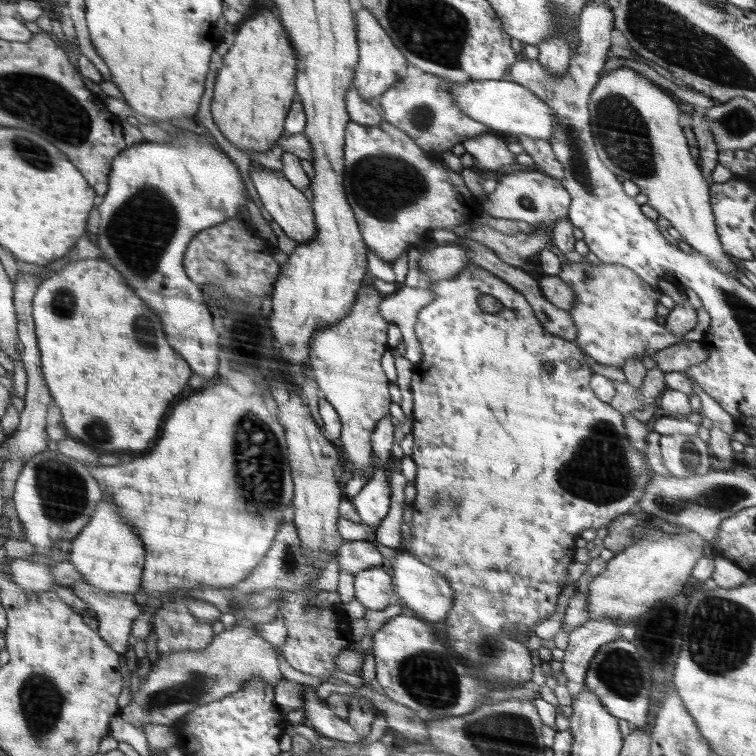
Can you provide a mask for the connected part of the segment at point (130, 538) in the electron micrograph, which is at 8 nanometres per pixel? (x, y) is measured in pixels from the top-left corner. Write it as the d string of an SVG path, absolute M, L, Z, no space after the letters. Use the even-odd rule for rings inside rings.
M102 494L102 500L91 516L89 524L72 541L69 561L83 576L84 583L100 590L134 594L140 590L141 580L144 578L142 568L144 568L146 550L140 538L134 534L134 528L122 522L114 508L118 507L110 496Z

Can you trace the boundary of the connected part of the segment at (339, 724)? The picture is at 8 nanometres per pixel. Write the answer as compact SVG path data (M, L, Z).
M314 687L306 689L302 699L304 699L302 708L304 708L304 713L306 713L304 721L308 720L308 724L321 737L341 740L343 742L364 740L365 737L360 737L346 719L336 717L332 710L329 710L326 701L318 696L318 691Z

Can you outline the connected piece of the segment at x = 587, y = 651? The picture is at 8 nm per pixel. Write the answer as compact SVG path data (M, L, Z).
M588 620L569 634L561 671L573 700L585 688L585 674L592 657L600 646L619 638L619 628L620 624L611 620L600 620L595 625Z

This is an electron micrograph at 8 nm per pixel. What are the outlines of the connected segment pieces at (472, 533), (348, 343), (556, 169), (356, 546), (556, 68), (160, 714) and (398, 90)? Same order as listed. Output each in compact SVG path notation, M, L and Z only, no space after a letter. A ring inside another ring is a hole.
M468 264L458 276L454 276L450 280L432 282L430 291L434 293L434 300L418 311L414 325L414 332L423 355L422 361L413 368L411 378L413 394L413 427L411 433L414 437L411 457L417 466L417 476L413 479L417 494L411 504L412 539L408 542L404 539L401 549L413 553L426 564L440 571L447 581L450 578L450 584L454 584L454 592L458 592L458 604L454 604L454 608L449 612L448 619L445 621L446 627L439 634L450 649L458 652L456 656L462 658L461 663L466 664L467 667L478 668L484 676L487 676L488 680L491 680L492 684L499 688L502 684L530 680L532 668L534 668L532 666L532 654L530 654L532 650L528 650L528 646L524 648L522 644L518 644L516 639L510 640L508 636L502 634L502 652L500 652L500 624L502 626L514 624L514 620L516 620L516 622L530 622L529 626L532 628L536 622L540 622L540 620L544 620L556 612L560 590L564 589L562 578L567 573L568 564L574 562L574 538L580 536L586 528L597 530L602 526L609 525L620 515L633 513L638 501L642 500L647 484L650 483L650 466L645 455L633 447L627 435L626 424L622 422L620 411L603 401L593 391L592 376L596 366L593 365L591 359L578 348L574 341L546 332L538 322L528 301L512 286L490 272ZM484 294L490 294L496 300L500 300L502 309L498 312L492 312L492 314L480 309L477 304L478 298ZM567 360L578 361L581 364L580 369L570 369L566 363ZM546 363L552 364L552 372L546 370L544 367Z
M369 279L366 282L366 287L364 287L364 293L360 293L359 299L355 301L353 310L350 311L346 318L333 324L333 326L325 326L321 330L314 332L313 338L310 340L308 356L321 396L336 409L342 422L342 448L344 448L348 460L365 475L370 473L371 478L372 472L371 468L369 468L373 456L371 437L375 428L377 428L377 424L385 418L386 414L388 414L388 408L390 408L388 380L386 380L386 376L384 376L384 372L380 368L380 358L386 352L386 328L388 328L385 317L380 313L380 304L384 298L385 295L376 290L372 285L371 279Z
M517 135L518 142L522 144L524 153L538 165L538 168L555 179L563 179L564 169L561 162L555 157L551 144L541 138L530 138Z
M369 540L343 541L337 555L340 569L357 572L386 565L386 559Z
M548 37L537 44L537 47L539 48L537 59L549 70L553 78L567 73L572 54L564 37Z
M242 619L236 621L235 627L224 629L213 642L204 650L182 650L171 652L171 654L160 654L156 662L152 663L146 681L140 684L138 692L132 693L130 705L122 710L122 719L136 728L143 728L146 724L175 726L179 720L194 711L194 708L202 707L216 700L224 699L226 696L234 695L242 689L244 684L253 678L261 678L268 684L280 683L280 666L276 662L276 648L270 646L266 640L262 640L256 634L254 623Z
M424 73L418 77L406 77L393 84L384 94L378 97L378 102L384 110L384 121L397 125L402 132L414 137L416 143L426 152L440 154L451 150L456 144L462 144L467 138L479 134L497 134L483 122L470 118L462 112L453 101L449 88L452 82L432 73Z

